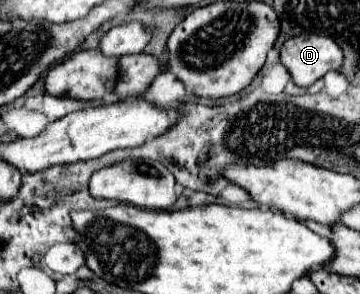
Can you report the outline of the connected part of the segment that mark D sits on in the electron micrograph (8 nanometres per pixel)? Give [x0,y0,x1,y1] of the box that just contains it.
[281,34,343,86]

